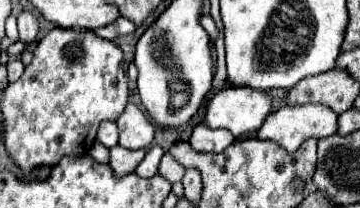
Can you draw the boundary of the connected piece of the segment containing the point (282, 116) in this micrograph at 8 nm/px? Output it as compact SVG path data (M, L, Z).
M327 105L281 107L257 131L259 139L271 139L287 151L297 151L307 139L323 139L337 133L337 113Z

